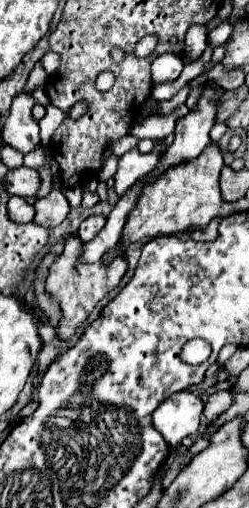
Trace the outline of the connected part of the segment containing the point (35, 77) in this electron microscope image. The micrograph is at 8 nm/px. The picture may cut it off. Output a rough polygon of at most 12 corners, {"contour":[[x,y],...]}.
{"contour":[[38,62],[30,72],[24,92],[44,86],[46,72]]}

